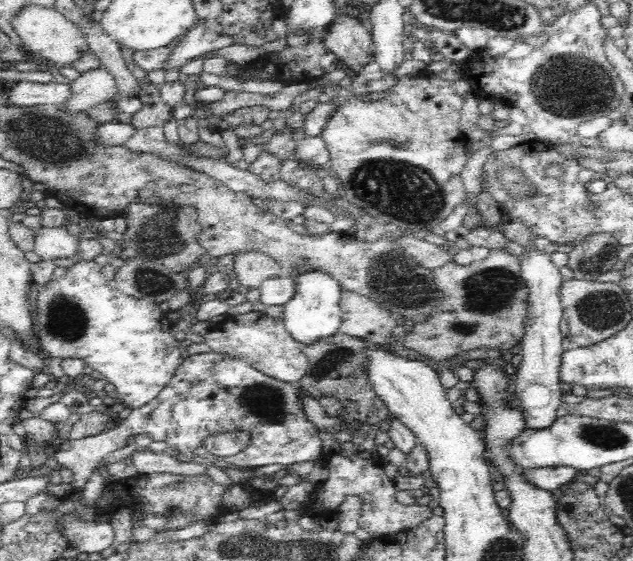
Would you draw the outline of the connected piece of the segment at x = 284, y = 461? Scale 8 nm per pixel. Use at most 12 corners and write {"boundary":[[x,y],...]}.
{"boundary":[[186,355],[149,403],[53,461],[81,490],[145,433],[216,464],[203,439],[247,431],[227,465],[316,461],[298,389],[230,355]]}

